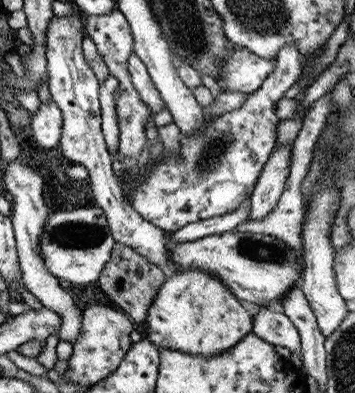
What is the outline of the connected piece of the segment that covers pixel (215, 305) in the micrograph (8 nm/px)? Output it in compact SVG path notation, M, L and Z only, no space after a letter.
M196 269L177 271L164 280L150 304L144 319L145 339L159 351L173 348L194 357L212 357L234 346L244 335L250 333L252 319L219 278Z

